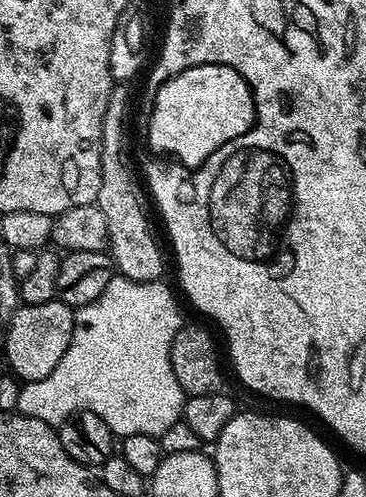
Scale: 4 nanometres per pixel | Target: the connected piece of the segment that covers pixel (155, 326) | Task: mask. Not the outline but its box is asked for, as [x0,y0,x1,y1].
[17,275,186,438]

